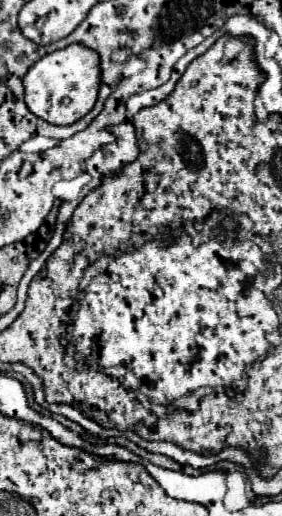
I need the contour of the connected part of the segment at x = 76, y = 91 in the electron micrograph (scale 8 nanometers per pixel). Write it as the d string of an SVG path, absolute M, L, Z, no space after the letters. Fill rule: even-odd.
M72 44L68 48L46 54L22 78L26 90L26 106L32 114L50 124L74 124L76 120L86 116L96 102L100 86L98 64L98 54L82 44ZM64 98L68 98L70 102L64 104Z

